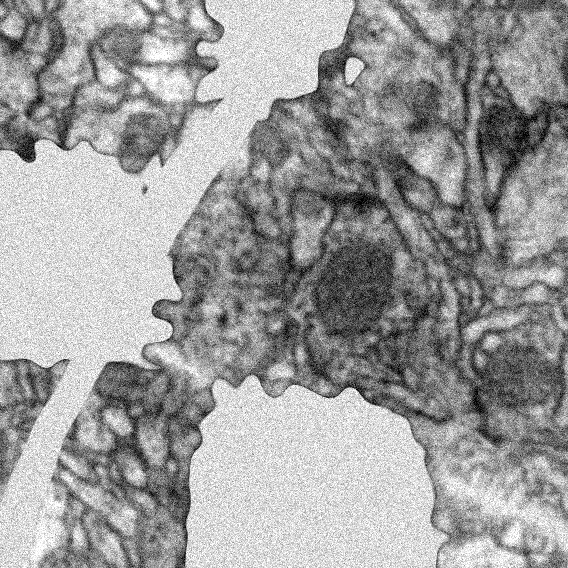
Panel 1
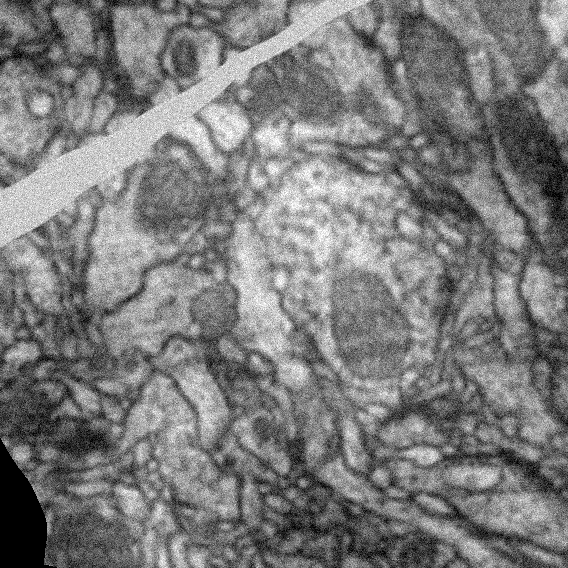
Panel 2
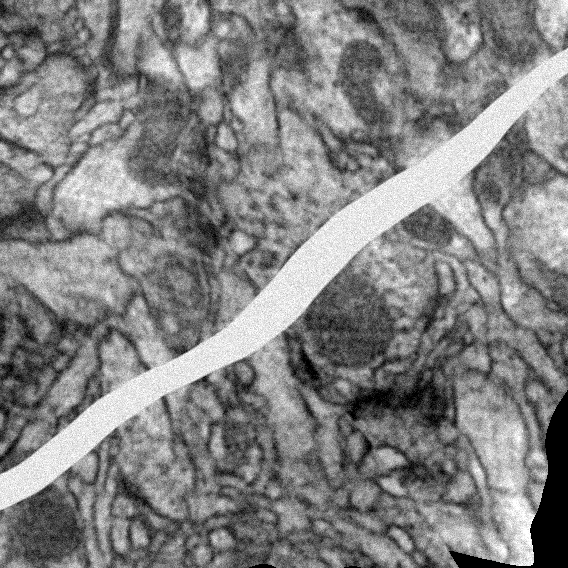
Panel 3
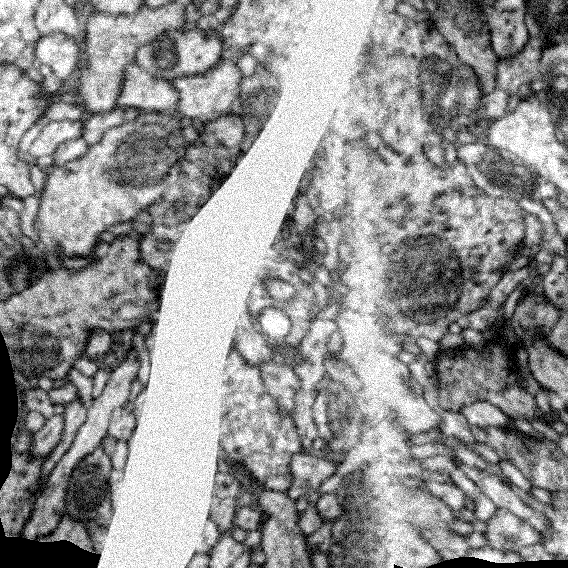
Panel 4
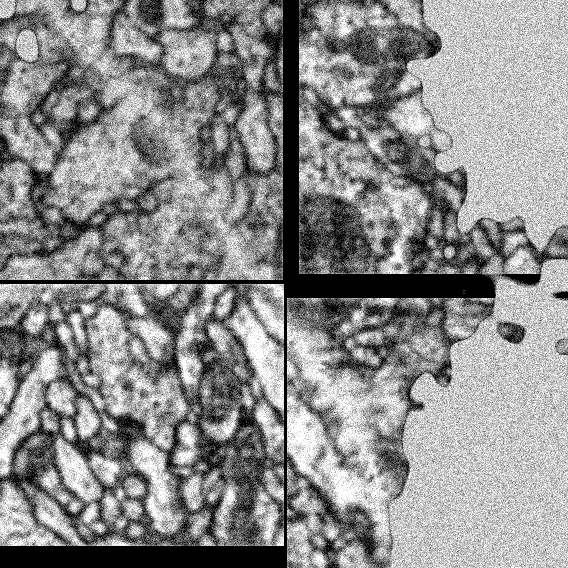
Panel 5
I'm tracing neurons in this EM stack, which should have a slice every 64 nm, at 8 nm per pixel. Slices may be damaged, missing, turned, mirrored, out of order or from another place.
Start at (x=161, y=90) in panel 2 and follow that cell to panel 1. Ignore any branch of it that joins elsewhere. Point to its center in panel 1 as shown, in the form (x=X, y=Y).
(x=108, y=74)

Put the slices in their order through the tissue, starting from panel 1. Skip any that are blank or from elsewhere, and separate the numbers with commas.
1, 5, 4, 3, 2

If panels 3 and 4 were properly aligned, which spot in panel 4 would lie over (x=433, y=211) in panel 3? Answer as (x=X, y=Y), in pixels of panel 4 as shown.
(x=516, y=159)

